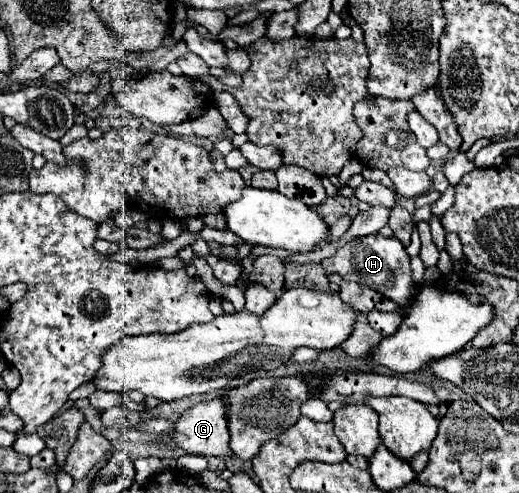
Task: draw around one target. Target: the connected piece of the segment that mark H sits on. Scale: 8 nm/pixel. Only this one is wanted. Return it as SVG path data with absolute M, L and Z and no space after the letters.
M369 234L369 236L363 236L359 240L347 242L343 248L337 250L335 256L325 258L321 262L321 266L323 266L327 276L339 274L343 280L371 286L373 290L381 292L385 298L393 300L397 306L411 308L415 302L417 282L411 276L413 274L411 272L411 256L407 254L405 246L395 236L383 238L379 234Z

